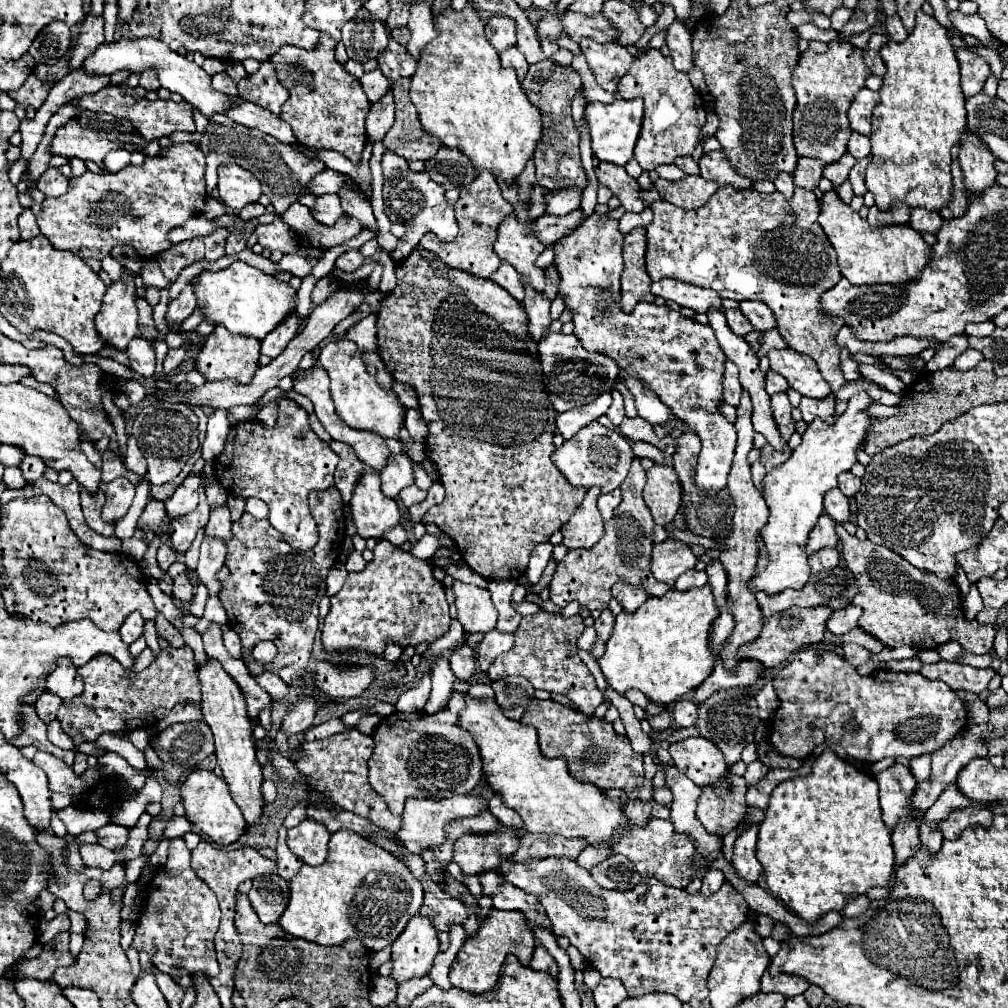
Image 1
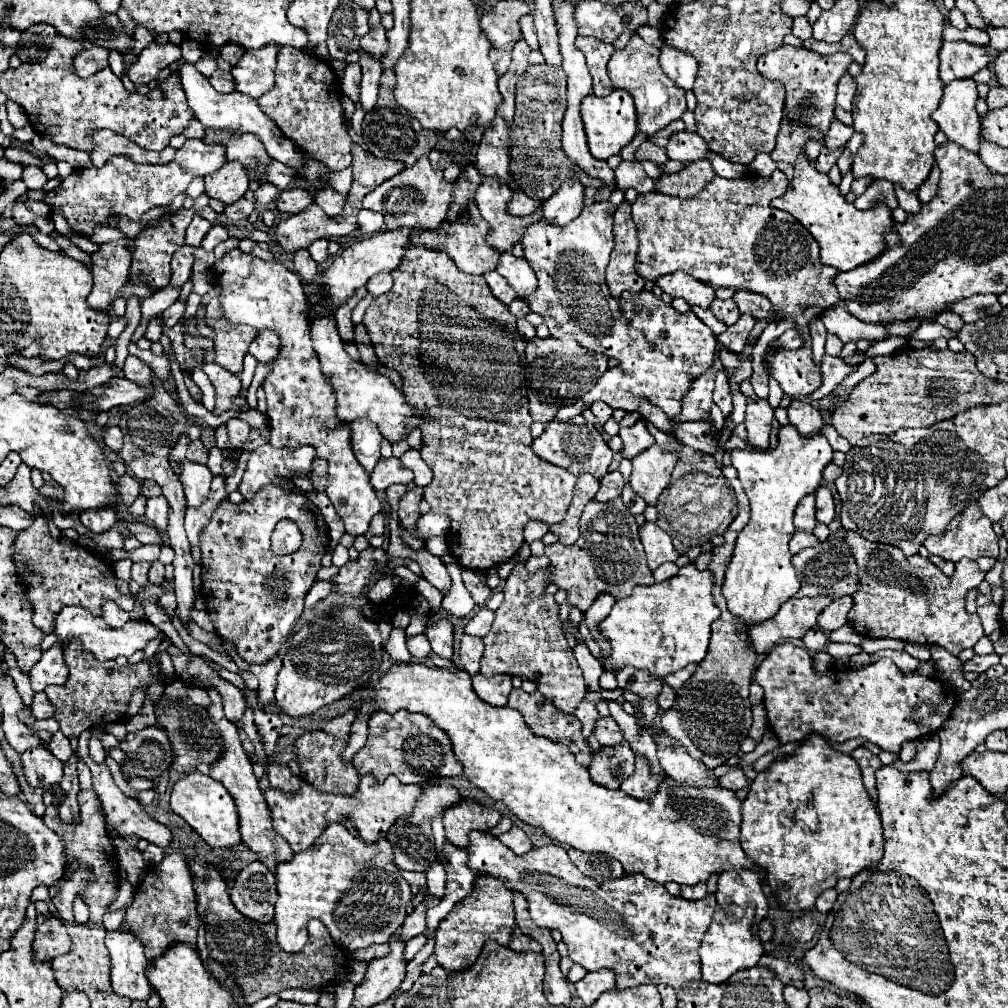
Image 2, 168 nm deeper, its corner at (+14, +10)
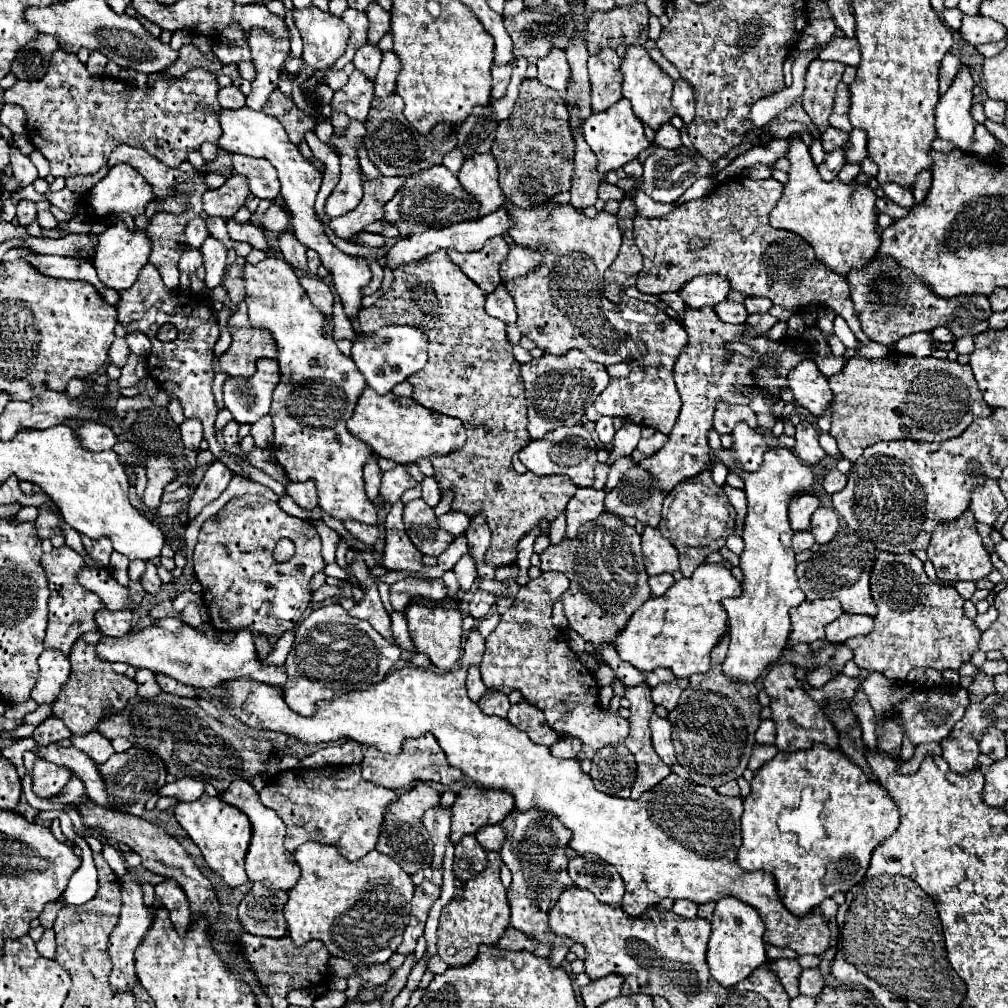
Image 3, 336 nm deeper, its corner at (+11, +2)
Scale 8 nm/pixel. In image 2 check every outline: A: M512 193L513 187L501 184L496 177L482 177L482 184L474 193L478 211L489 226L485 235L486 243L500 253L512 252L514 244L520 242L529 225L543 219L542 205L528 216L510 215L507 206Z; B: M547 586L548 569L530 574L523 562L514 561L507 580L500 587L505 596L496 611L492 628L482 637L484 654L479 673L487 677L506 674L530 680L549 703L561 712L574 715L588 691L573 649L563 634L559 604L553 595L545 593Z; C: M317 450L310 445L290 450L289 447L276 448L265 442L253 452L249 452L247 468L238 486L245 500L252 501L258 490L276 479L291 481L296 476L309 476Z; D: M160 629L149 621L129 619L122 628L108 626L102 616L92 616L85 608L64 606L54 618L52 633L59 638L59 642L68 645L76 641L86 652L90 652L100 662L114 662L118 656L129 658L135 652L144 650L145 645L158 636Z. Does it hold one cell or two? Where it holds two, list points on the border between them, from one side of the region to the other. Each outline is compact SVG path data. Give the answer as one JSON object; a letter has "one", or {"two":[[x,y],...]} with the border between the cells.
{"A":"one","B":"one","C":"one","D":"one"}

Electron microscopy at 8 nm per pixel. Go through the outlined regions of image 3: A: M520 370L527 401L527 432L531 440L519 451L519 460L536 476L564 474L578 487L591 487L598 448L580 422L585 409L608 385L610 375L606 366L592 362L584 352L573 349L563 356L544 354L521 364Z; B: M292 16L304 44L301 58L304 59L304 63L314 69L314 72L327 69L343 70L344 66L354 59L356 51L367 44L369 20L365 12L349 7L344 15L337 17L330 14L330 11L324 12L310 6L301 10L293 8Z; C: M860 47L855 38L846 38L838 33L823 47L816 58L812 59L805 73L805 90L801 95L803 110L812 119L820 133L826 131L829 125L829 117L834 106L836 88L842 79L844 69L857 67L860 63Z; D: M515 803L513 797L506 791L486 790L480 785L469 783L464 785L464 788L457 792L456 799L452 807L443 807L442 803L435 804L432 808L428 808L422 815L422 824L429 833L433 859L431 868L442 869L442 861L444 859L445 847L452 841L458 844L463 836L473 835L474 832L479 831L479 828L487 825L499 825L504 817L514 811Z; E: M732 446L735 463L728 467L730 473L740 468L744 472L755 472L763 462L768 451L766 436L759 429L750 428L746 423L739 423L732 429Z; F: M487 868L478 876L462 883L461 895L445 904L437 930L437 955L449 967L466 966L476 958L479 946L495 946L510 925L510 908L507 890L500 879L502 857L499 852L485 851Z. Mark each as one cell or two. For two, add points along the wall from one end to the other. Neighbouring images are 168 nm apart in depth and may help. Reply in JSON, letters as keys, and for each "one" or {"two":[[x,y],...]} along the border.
{"A":{"two":[[579,423],[570,426],[561,425],[551,429],[541,437],[531,439]]},"B":{"two":[[341,16],[348,28],[348,39],[346,47],[330,66],[331,68]]},"C":{"two":[[816,58],[840,61],[847,66]]},"D":{"two":[[451,807],[450,824],[450,840]]},"E":"one","F":"one"}

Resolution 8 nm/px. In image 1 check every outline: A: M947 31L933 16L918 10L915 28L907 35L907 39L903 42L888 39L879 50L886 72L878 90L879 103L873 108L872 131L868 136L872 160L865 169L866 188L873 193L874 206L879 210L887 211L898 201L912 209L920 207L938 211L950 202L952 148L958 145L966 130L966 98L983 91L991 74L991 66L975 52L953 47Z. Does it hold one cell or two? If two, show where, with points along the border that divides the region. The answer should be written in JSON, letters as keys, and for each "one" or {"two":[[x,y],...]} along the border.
{"A":{"two":[[956,48],[954,52],[959,69],[958,82],[965,98]]}}

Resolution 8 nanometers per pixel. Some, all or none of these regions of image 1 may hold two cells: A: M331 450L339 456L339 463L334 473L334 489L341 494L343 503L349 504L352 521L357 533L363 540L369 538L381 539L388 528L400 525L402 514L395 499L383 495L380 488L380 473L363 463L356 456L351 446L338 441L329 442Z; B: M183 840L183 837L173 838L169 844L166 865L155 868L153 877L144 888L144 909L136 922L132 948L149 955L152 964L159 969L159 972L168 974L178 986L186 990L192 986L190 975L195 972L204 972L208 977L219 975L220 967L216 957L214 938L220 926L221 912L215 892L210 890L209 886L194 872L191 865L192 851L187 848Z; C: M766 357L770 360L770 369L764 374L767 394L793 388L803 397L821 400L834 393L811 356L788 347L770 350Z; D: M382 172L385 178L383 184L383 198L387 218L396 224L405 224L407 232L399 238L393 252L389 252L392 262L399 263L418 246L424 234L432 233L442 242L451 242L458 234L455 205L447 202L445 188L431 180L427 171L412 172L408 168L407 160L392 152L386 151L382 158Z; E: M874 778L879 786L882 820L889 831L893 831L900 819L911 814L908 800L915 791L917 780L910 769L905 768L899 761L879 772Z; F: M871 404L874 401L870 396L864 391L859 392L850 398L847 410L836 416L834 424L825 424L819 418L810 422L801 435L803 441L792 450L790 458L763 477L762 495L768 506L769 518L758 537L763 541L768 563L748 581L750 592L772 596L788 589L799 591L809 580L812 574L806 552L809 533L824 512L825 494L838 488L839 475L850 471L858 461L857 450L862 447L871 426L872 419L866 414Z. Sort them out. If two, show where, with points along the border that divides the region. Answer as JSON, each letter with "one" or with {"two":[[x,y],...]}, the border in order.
{"A":{"two":[[365,464],[353,486],[349,503]]},"B":"one","C":{"two":[[770,369],[776,371],[787,382],[789,387]]},"D":"one","E":"one","F":"one"}

